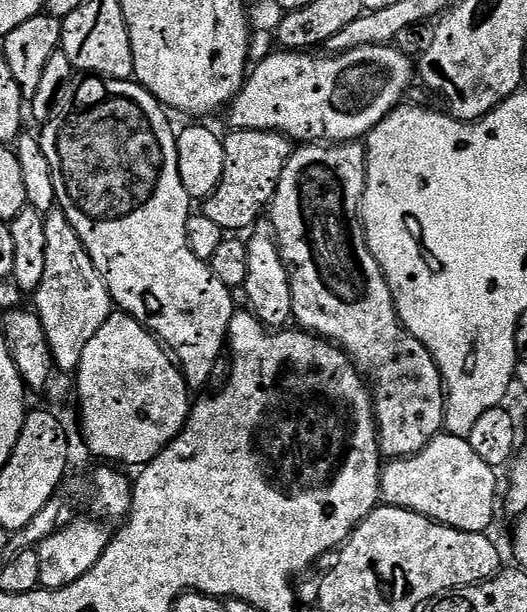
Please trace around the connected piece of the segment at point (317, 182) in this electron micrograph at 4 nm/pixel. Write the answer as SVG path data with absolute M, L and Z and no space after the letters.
M316 142L296 147L287 160L275 198L269 205L269 219L293 290L291 315L294 323L302 331L314 332L342 348L363 373L375 402L375 422L379 426L382 455L387 458L416 456L429 446L434 436L444 431L447 393L439 364L424 344L399 323L387 279L367 245L367 233L363 231L361 219L366 185L367 149L362 143Z

